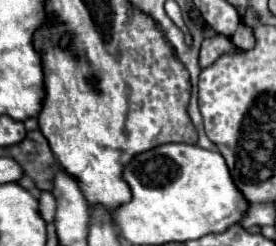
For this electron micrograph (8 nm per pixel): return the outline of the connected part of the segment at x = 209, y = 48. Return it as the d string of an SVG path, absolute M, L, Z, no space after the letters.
M215 35L215 37L205 37L203 39L203 47L205 47L205 63L213 65L221 55L225 53L235 53L235 45L231 43L229 37L225 35Z

